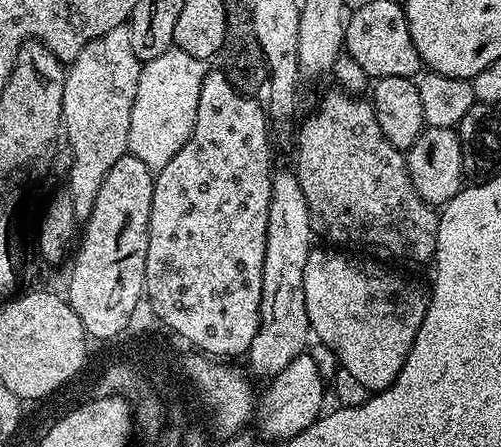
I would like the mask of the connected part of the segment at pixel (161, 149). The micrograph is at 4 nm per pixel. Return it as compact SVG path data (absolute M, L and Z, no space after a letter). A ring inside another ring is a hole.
M174 46L140 67L137 98L133 98L133 118L129 122L127 151L130 155L141 158L141 162L153 170L164 168L172 161L173 154L177 154L193 134L203 79L208 71L204 61Z

